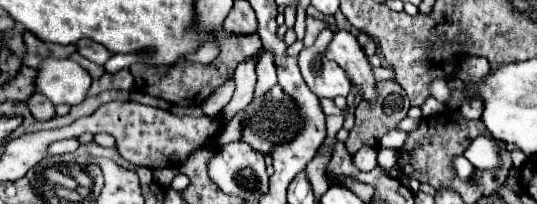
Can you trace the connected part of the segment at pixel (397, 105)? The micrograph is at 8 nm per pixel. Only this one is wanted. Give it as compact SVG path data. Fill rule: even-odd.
M380 82L378 94L380 96L374 106L360 102L356 108L356 126L350 130L346 140L350 154L356 154L362 146L378 146L380 138L388 130L396 130L406 118L410 102L398 82Z

